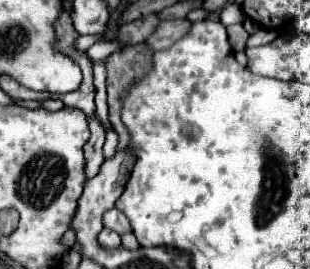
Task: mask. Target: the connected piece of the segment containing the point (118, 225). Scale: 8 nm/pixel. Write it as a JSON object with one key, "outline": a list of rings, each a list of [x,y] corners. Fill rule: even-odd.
{"outline":[[[110,208],[110,210],[106,210],[102,222],[104,222],[106,228],[116,230],[118,234],[124,234],[124,232],[130,230],[130,222],[126,220],[126,216],[124,216],[122,212],[118,212],[118,208]]]}

